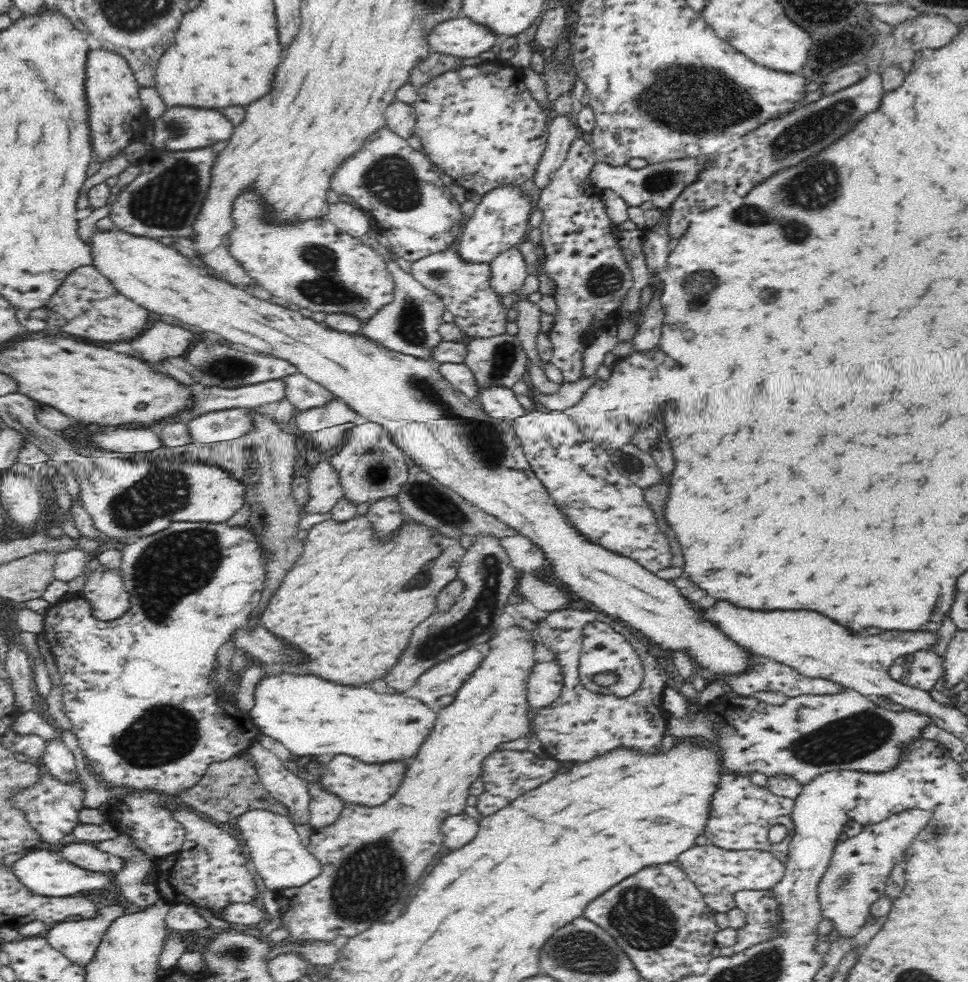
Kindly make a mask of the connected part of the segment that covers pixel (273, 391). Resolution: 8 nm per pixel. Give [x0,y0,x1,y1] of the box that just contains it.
[174,379,286,423]

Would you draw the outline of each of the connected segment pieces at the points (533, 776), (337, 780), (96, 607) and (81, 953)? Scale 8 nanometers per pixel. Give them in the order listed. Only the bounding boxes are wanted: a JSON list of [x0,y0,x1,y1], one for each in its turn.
[[476,750,560,817],[318,754,407,807],[82,566,130,622],[44,905,128,966]]

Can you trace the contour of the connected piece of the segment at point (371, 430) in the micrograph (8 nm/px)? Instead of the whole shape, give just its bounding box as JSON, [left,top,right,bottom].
[329,421,408,505]

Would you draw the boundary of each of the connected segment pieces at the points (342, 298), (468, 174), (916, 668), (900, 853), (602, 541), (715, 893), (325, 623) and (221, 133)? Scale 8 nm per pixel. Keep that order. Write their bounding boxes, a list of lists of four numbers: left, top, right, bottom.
[[229,190,396,324],[411,61,548,195],[906,650,943,691],[817,809,932,937],[510,410,670,572],[678,844,785,912],[250,514,465,686],[153,106,234,151]]

